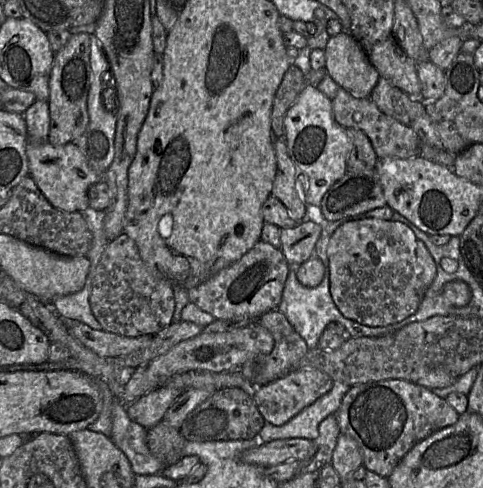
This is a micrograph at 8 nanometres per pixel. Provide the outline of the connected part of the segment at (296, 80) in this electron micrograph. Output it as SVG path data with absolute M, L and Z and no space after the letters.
M291 64L284 75L273 100L271 127L274 139L284 137L285 115L306 84L306 76L296 65Z

